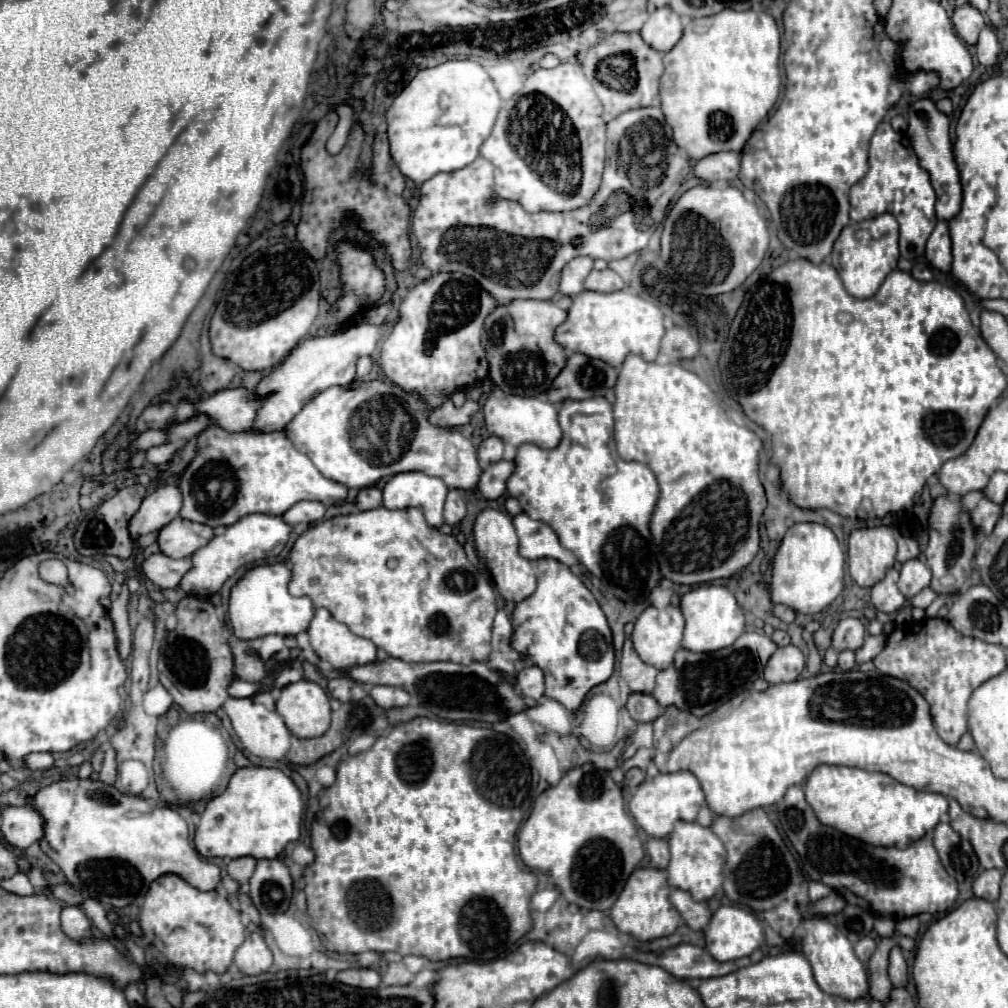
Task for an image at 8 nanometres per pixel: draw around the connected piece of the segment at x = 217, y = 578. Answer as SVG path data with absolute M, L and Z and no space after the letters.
M254 513L254 515L246 515L242 517L238 523L230 525L224 529L224 533L216 535L206 547L198 549L192 555L192 571L188 571L184 575L184 579L180 581L180 589L184 589L188 595L194 597L210 597L214 593L218 593L222 589L222 585L244 565L254 563L258 559L270 559L270 557L278 557L282 553L282 549L286 547L288 539L292 533L292 525L284 521L284 517L278 515L262 515L262 513Z

